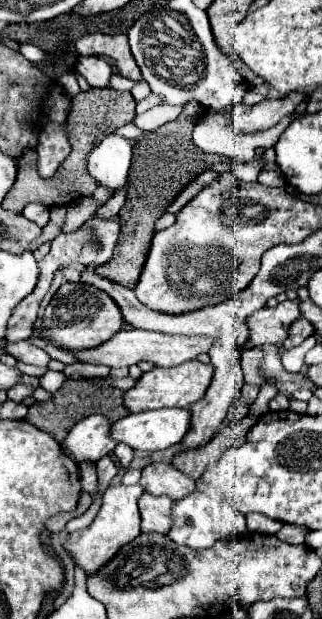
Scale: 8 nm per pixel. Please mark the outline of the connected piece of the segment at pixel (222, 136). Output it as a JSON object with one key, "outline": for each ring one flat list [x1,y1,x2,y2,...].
{"outline":[[207,112,193,130,193,142,203,152,215,152,221,156,229,156,233,160,249,162,253,160,253,152,257,148,271,148,281,132,293,122,293,116,283,118,277,126,271,130,259,130,259,132,235,132,235,126,231,120,227,120,227,112]]}

